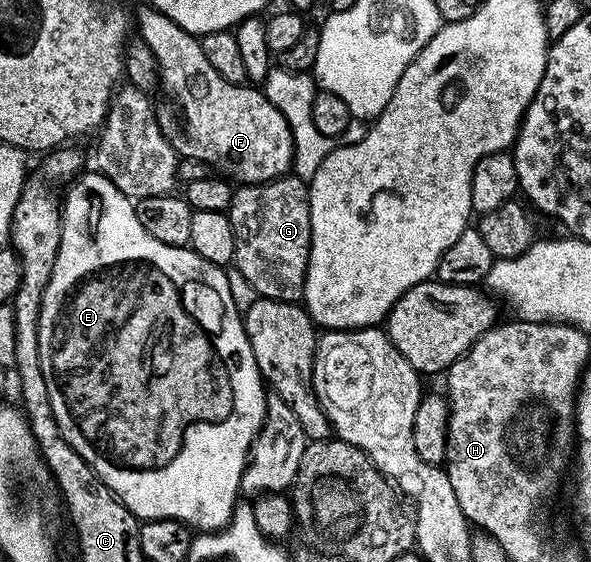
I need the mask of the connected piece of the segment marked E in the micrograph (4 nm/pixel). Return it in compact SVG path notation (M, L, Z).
M85 173L74 179L71 186L66 190L70 191L63 195L59 257L55 261L55 269L51 273L51 281L47 285L47 293L43 293L43 305L41 306L41 316L39 317L39 365L42 367L43 380L46 381L51 412L54 413L54 419L58 423L58 428L61 430L61 435L66 439L67 445L91 467L102 482L120 499L122 505L133 515L136 515L139 520L178 519L180 523L186 524L201 533L218 532L225 527L233 515L234 506L239 499L241 475L245 472L245 461L249 457L249 447L253 444L253 438L257 435L261 422L265 420L267 387L261 378L259 369L255 365L255 353L251 353L251 341L247 341L243 315L236 311L235 303L231 299L230 286L225 276L226 268L217 267L211 261L203 261L203 257L196 255L189 247L172 247L171 245L163 245L163 241L155 241L155 237L151 237L147 233L147 229L143 229L143 225L139 225L139 217L137 216L134 200L128 199L107 176L100 173L92 174L88 175L88 173Z

